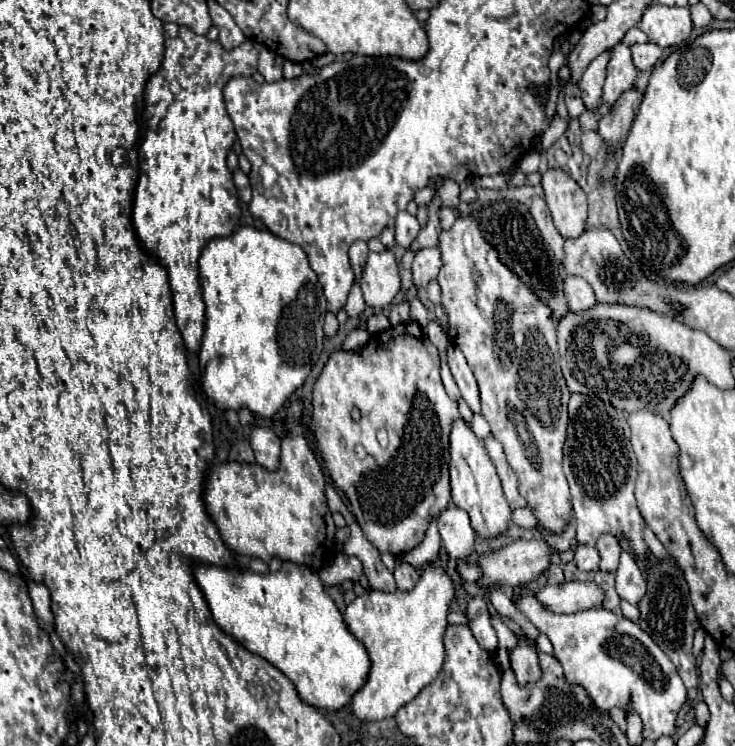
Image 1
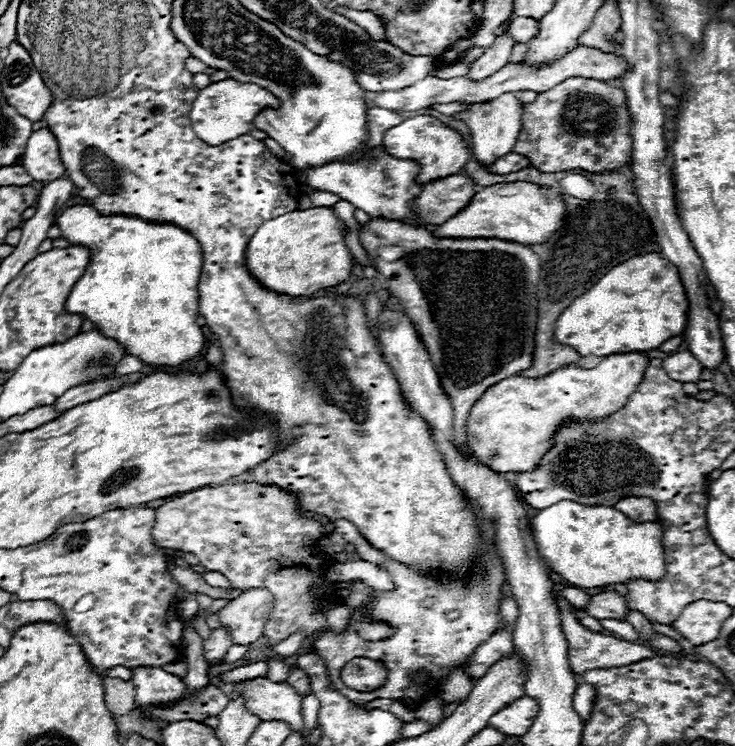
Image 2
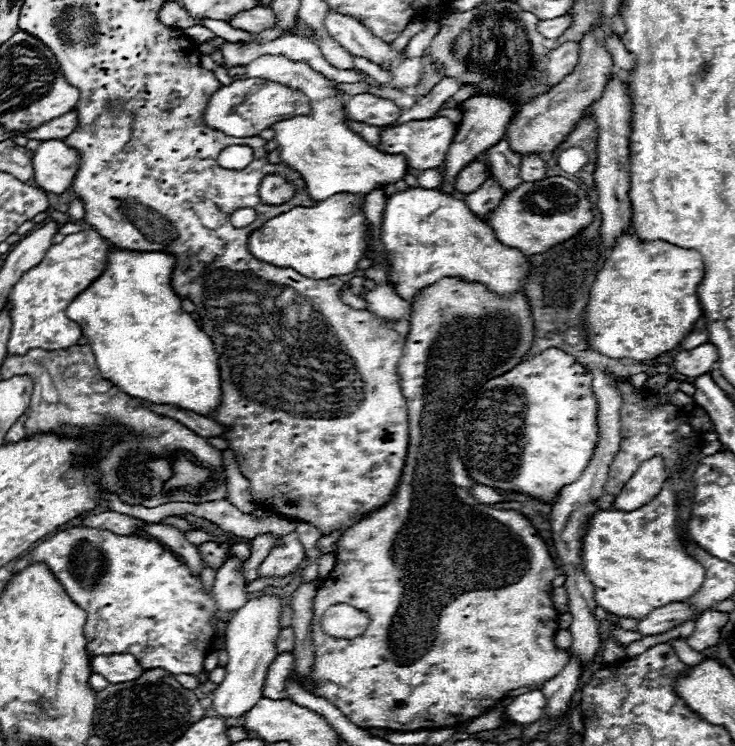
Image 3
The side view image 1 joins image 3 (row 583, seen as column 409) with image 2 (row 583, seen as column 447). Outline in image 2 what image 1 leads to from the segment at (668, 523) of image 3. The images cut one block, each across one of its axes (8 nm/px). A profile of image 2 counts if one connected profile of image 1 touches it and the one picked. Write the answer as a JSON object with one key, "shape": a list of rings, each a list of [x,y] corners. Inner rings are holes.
{"shape":[[[562,500],[532,518],[534,542],[550,570],[578,588],[606,588],[634,578],[658,582],[666,574],[662,524],[632,522],[612,506],[582,506]]]}

